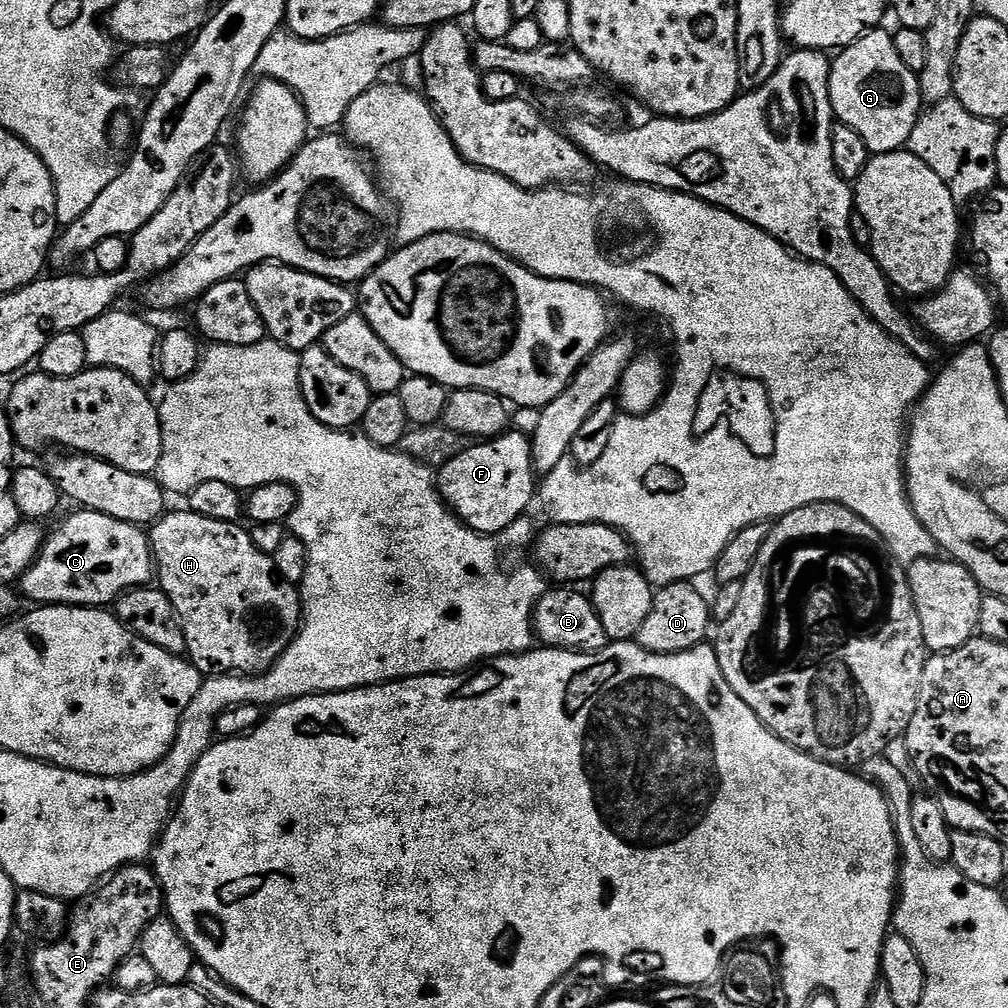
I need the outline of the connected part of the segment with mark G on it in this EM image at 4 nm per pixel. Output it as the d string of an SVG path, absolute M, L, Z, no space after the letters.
M883 27L873 28L832 60L830 102L833 117L850 126L866 142L869 153L899 152L922 115L920 78L906 70L906 62L894 50L894 35Z

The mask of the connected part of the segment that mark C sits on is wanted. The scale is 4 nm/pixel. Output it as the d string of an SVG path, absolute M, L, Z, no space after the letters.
M76 510L76 513L74 513L73 516L70 517L69 520L66 521L65 524L62 525L61 528L58 529L57 532L53 534L53 536L51 533L51 535L49 535L47 539L45 539L44 547L40 549L40 557L37 560L35 560L34 563L32 563L31 568L29 568L28 571L25 572L24 575L20 577L18 581L18 588L19 587L21 588L21 589L19 588L19 591L22 593L22 596L23 596L22 591L24 591L25 598L28 600L33 600L31 603L36 606L75 606L77 608L104 608L105 606L111 605L113 602L119 600L120 597L123 596L125 592L131 592L132 589L134 588L142 588L142 587L151 585L153 583L153 580L154 580L153 552L152 552L152 547L149 544L149 533L145 531L143 527L133 526L131 524L124 524L122 523L121 520L115 520L114 518L110 518L109 516L103 517L102 519L100 513L98 512L89 512L87 510Z

